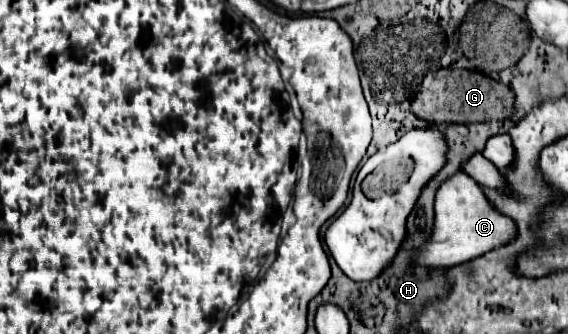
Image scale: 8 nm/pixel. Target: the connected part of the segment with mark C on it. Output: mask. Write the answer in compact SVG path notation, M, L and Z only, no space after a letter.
M458 172L446 180L436 194L436 220L434 232L426 246L420 250L420 260L430 266L458 266L498 250L518 236L516 222L502 214L484 194L482 186L474 182L466 172Z

